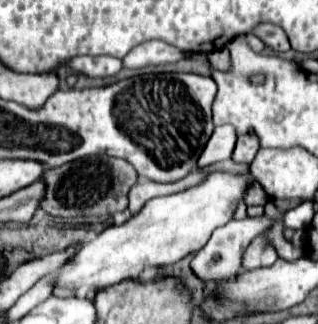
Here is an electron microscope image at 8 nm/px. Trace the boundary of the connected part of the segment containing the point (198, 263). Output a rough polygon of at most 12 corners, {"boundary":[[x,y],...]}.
{"boundary":[[231,219],[213,231],[191,261],[215,283],[241,273],[247,245],[271,219]]}

